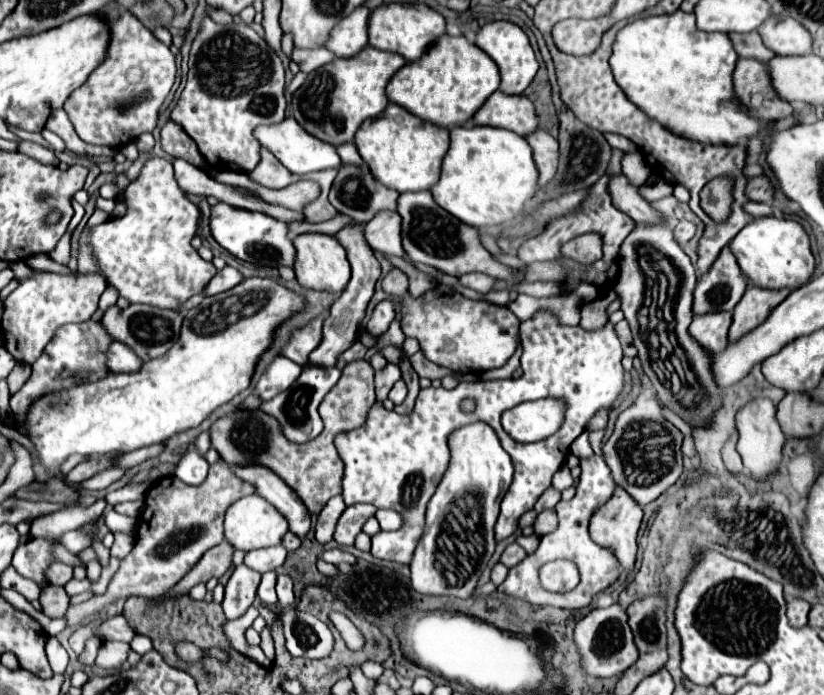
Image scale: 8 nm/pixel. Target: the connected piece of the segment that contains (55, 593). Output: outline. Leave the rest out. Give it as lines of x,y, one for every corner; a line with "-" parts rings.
50,585
40,593
40,603
42,603
42,613
48,617
62,617
66,613
66,607
70,603
68,593
64,587

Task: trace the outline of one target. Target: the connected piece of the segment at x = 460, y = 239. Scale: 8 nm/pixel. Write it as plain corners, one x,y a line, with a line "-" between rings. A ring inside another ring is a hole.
418,191
418,193
402,193
398,199
398,213
402,217
402,245
410,261
426,263
430,267
436,267
438,271
462,277
472,271
480,271
486,275
492,275
496,279
506,279
506,283
518,281
518,277
512,277
512,269
506,265
500,265
492,259
492,255
480,245
478,229
462,223
448,211
444,211
434,199
430,191

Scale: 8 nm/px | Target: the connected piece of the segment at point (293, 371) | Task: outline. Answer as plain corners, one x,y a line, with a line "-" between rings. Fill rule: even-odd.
278,355
278,357
274,357
274,361
268,365
264,375
256,383
256,393
264,401
268,401
274,395
278,395
280,391
288,389
298,379
300,371
302,371
302,367
298,367
298,363

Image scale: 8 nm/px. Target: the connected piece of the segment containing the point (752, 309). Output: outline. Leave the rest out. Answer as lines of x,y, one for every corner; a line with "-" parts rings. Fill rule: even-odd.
750,285
734,309
730,341
736,341
758,327
770,315
770,311
788,297
788,293
790,289
762,289
758,285

